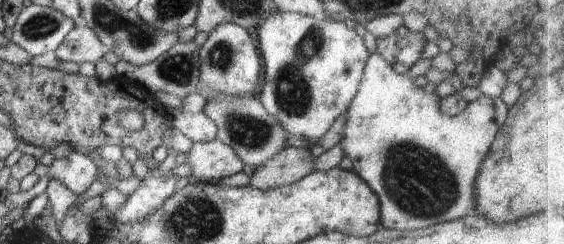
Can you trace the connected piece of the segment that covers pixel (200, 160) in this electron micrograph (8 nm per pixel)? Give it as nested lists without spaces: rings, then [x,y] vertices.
[[[217,138],[205,143],[193,142],[190,152],[186,153],[185,163],[192,168],[191,179],[199,182],[220,182],[226,176],[241,172],[245,165],[235,150]]]

